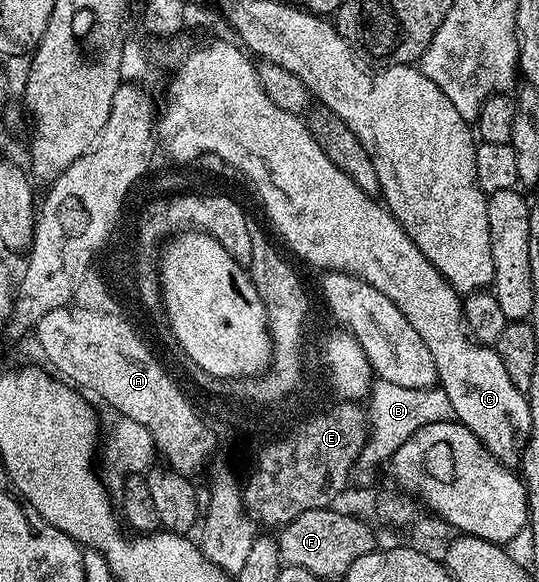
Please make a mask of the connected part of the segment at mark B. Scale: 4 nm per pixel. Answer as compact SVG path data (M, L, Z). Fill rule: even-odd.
M375 378L368 395L369 433L363 449L355 459L351 469L350 480L359 487L375 486L374 479L378 469L392 458L401 445L409 437L426 425L451 422L455 415L450 397L439 387L430 390L405 389L400 385L391 384L385 379Z

